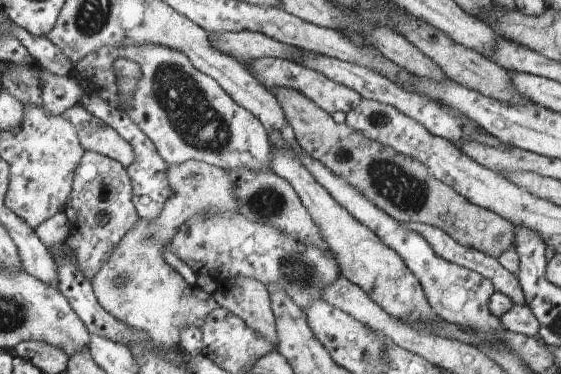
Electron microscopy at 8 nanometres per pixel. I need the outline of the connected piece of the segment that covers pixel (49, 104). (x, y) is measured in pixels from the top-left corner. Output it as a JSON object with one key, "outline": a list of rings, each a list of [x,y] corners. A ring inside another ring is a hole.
{"outline":[[[41,68],[40,73],[44,81],[41,106],[48,115],[61,116],[68,108],[79,103],[84,91],[73,75],[52,75],[46,68]]]}

